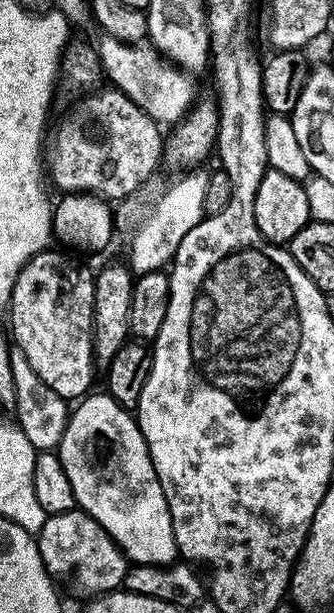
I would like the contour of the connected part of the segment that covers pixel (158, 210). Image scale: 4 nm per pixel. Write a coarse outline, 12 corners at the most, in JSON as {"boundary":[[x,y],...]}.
{"boundary":[[191,170],[147,205],[137,191],[114,207],[135,230],[134,275],[164,269],[204,218],[208,173]]}

